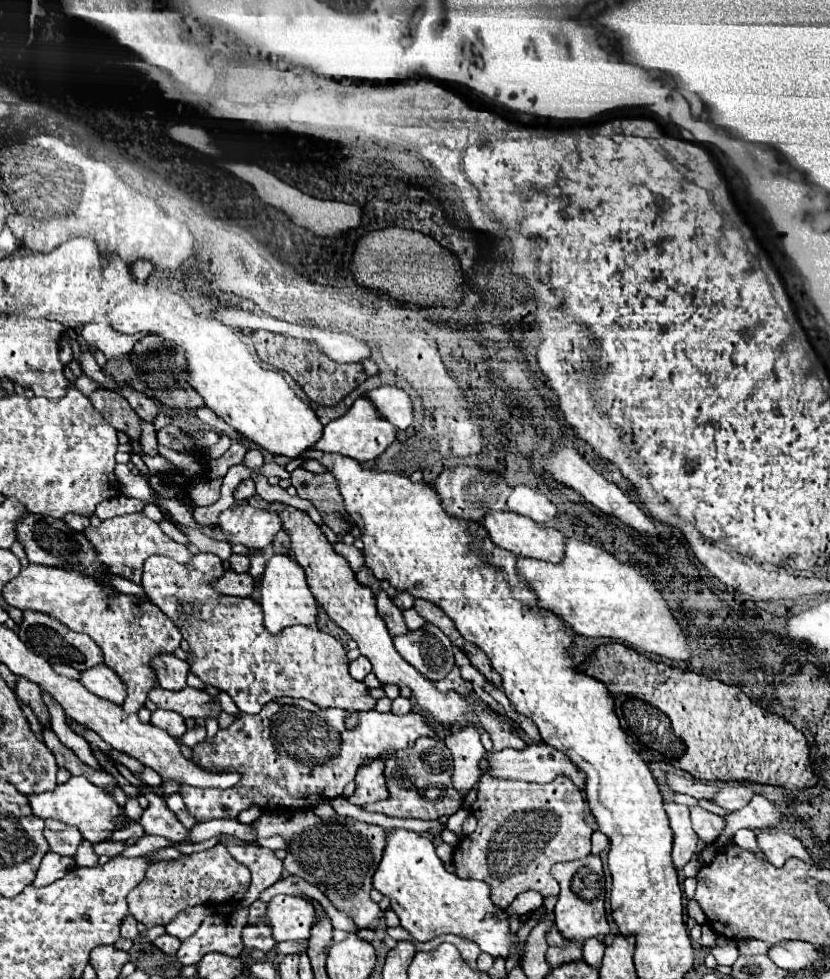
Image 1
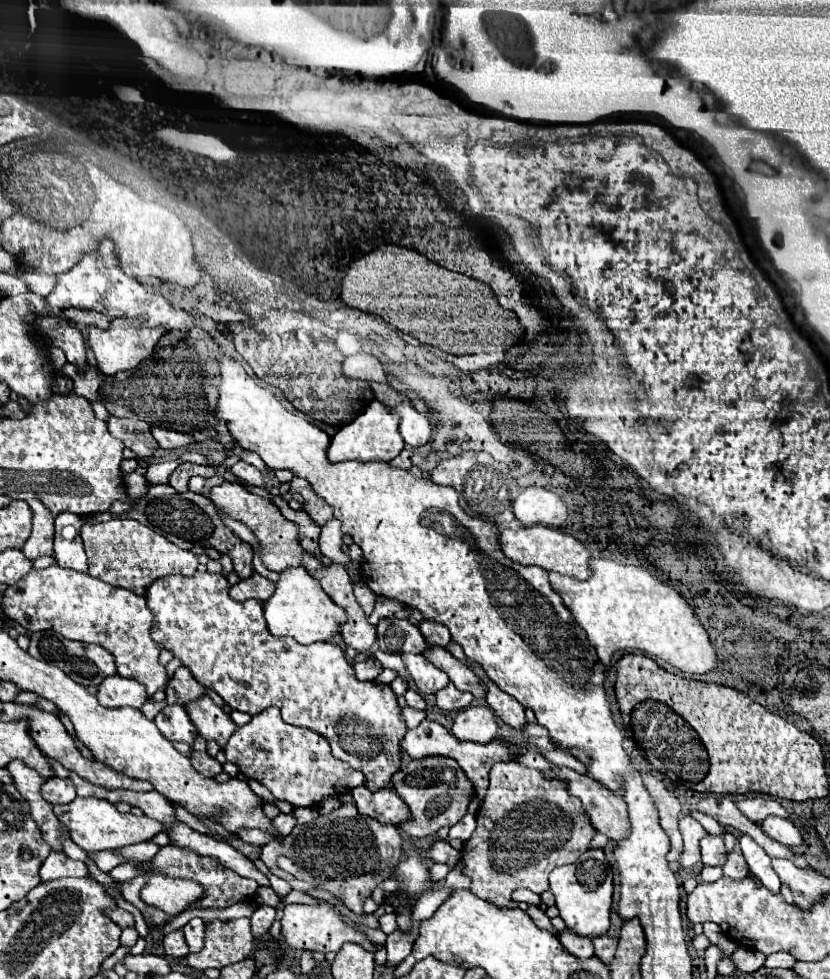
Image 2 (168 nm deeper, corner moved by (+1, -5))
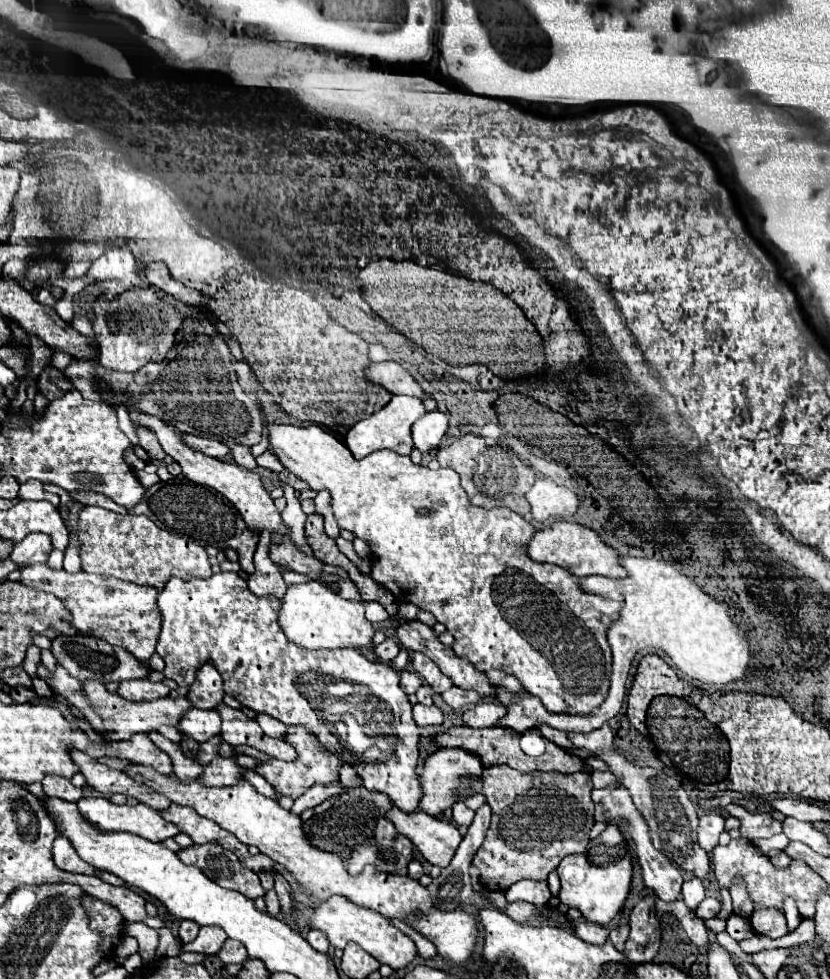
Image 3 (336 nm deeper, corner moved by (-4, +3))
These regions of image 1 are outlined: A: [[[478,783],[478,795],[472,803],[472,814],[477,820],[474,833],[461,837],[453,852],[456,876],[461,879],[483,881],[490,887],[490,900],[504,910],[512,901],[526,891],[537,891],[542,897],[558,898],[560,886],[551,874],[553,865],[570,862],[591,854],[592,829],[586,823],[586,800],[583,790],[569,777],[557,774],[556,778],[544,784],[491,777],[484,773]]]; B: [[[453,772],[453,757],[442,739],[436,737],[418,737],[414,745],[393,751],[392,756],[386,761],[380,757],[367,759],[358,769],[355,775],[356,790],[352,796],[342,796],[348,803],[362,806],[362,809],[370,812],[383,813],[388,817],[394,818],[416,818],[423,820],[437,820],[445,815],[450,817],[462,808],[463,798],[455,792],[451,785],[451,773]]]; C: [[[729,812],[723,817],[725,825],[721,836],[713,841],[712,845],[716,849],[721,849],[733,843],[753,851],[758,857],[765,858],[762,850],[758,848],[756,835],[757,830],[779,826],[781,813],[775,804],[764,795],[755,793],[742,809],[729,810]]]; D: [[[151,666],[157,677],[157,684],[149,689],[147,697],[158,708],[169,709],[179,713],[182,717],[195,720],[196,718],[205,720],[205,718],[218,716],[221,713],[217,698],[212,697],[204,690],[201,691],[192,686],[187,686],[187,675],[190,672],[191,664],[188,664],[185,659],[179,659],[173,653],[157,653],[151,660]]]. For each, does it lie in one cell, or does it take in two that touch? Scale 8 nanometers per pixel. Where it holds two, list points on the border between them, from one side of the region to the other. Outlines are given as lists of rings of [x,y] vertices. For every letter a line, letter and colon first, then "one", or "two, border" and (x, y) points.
A: one
B: two, border (385, 761), (383, 776), (386, 786), (386, 797), (361, 805)
C: two, border (756, 832), (752, 829), (741, 827), (732, 836), (730, 840), (732, 842)
D: two, border (156, 684), (172, 690), (178, 690), (186, 686)

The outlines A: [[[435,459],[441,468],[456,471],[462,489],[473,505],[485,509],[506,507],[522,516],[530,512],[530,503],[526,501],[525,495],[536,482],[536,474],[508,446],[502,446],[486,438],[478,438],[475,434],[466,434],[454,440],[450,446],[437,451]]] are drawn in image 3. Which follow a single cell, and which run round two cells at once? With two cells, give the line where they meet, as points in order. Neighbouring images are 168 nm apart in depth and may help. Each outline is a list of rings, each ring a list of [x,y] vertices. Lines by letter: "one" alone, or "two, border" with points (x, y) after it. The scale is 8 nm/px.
A: one

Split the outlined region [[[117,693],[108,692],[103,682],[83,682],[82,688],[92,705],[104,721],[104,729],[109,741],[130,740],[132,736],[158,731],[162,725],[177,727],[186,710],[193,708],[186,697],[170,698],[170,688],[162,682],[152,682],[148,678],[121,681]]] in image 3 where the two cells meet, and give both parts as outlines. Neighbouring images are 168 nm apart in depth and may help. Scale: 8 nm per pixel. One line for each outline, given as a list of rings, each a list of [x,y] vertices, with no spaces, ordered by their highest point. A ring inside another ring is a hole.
[[[137,678],[121,681],[117,694],[121,698],[131,701],[156,700],[165,698],[171,692],[170,688],[162,682],[152,682],[148,678]]]
[[[83,682],[82,688],[89,698],[90,705],[96,709],[104,721],[104,729],[109,741],[130,740],[136,734],[147,733],[151,730],[158,731],[162,725],[177,727],[186,710],[193,708],[186,697],[177,697],[176,699],[165,697],[145,701],[126,700],[117,693],[108,692],[103,682]]]

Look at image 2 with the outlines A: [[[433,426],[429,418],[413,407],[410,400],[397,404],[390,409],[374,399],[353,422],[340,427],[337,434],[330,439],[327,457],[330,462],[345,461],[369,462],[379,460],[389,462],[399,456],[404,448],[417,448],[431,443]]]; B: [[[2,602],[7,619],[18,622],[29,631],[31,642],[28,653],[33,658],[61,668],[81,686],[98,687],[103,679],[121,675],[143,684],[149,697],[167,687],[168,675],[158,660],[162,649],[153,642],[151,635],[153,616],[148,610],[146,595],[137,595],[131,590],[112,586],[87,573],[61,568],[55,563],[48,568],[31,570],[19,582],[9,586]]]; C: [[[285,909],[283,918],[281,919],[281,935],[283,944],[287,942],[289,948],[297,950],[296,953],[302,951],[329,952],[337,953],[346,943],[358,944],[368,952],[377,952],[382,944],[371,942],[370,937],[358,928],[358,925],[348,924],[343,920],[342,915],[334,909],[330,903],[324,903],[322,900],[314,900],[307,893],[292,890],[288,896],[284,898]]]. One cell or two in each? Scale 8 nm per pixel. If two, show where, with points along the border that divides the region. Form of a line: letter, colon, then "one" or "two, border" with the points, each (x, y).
A: two, border (391, 410), (399, 415), (400, 420), (397, 429), (406, 446)
B: two, border (30, 633), (51, 630), (68, 639), (102, 645), (112, 655), (118, 674)
C: two, border (322, 902), (313, 902), (311, 904), (292, 902), (286, 904)

